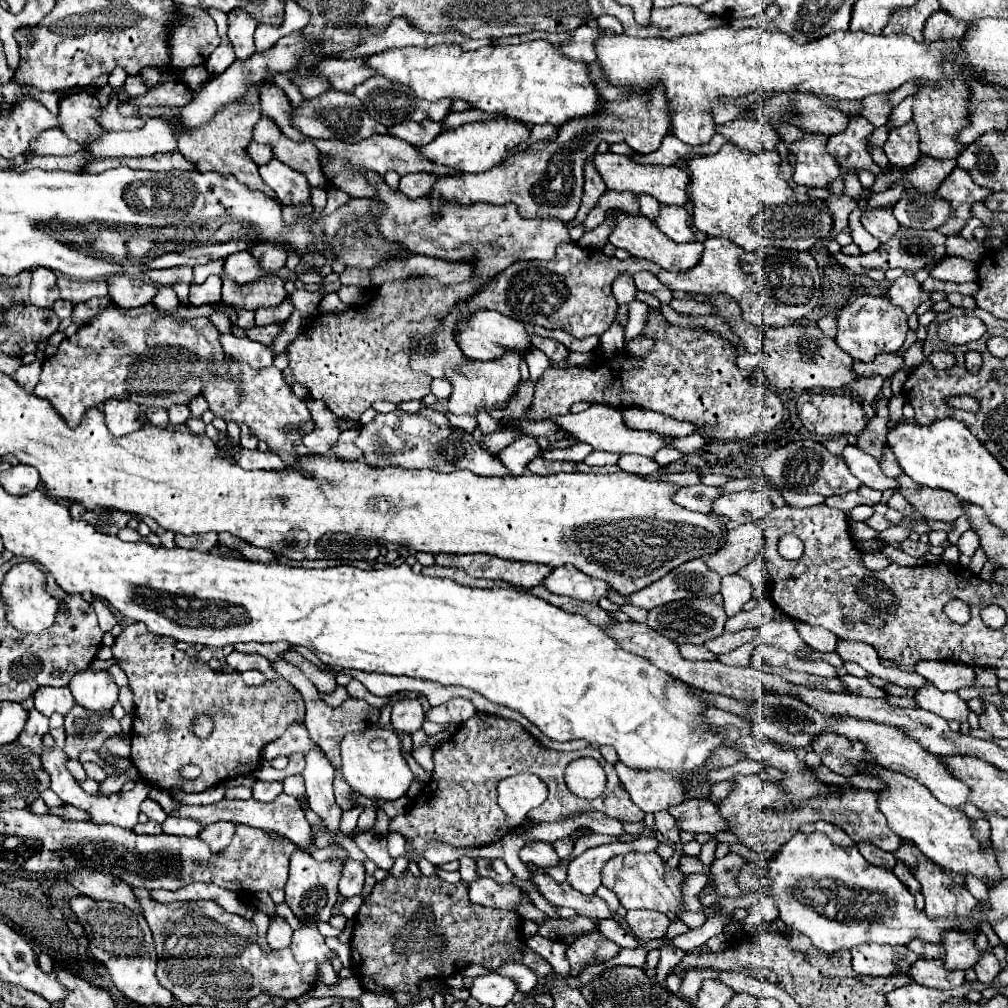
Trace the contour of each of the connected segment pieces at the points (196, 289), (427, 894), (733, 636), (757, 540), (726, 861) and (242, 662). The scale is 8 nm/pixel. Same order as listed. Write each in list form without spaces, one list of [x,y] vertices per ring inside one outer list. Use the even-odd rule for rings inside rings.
[[[210,275],[204,283],[190,285],[190,295],[188,301],[192,305],[204,305],[204,303],[218,303],[222,295],[222,279],[216,275]]]
[[[410,871],[404,877],[386,877],[376,883],[374,891],[354,917],[354,935],[350,941],[352,949],[352,971],[360,979],[366,991],[378,995],[396,995],[396,993],[418,993],[418,985],[424,979],[448,979],[456,975],[456,969],[464,969],[470,963],[484,965],[488,969],[498,969],[504,963],[524,963],[540,979],[546,979],[552,973],[552,965],[544,961],[538,953],[532,953],[524,945],[520,935],[520,917],[510,911],[488,909],[476,905],[468,899],[468,883],[446,883],[438,875],[432,877],[414,877]]]
[[[742,629],[738,633],[722,633],[720,637],[704,643],[704,647],[708,651],[712,651],[714,655],[722,655],[722,653],[728,653],[728,651],[732,651],[732,649],[748,643],[756,635],[758,635],[758,629]]]
[[[760,523],[738,525],[728,531],[724,547],[718,553],[708,555],[706,565],[722,577],[738,573],[764,551],[764,545],[764,529],[760,529]]]
[[[728,853],[722,859],[716,859],[712,863],[712,881],[716,883],[716,893],[726,897],[740,897],[744,895],[742,887],[736,883],[740,869],[748,865],[748,861],[738,853]]]
[[[232,651],[228,657],[226,657],[226,663],[230,669],[242,673],[244,669],[258,669],[266,675],[268,681],[274,681],[278,679],[278,673],[274,673],[270,669],[270,661],[262,655],[246,655],[246,653],[240,653],[240,651]]]

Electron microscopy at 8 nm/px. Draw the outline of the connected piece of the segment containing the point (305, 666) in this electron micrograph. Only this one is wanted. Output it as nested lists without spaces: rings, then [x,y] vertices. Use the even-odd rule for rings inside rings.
[[[294,651],[284,653],[284,659],[290,661],[292,665],[298,665],[298,667],[302,669],[302,673],[304,673],[304,675],[318,687],[320,693],[332,693],[332,691],[338,687],[336,677],[334,677],[332,673],[320,669],[318,665],[314,665],[314,663],[308,661],[306,657],[302,657],[300,653],[294,653]]]

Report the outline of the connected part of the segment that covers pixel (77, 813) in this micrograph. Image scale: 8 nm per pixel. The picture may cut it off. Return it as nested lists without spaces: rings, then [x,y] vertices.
[[[62,805],[62,807],[50,807],[52,815],[58,815],[66,821],[90,821],[90,815],[78,807],[72,805]]]

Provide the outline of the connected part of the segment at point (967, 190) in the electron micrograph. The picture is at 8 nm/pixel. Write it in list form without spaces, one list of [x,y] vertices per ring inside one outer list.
[[[956,167],[946,177],[946,181],[940,185],[938,193],[946,201],[950,201],[954,205],[954,211],[956,211],[954,217],[940,227],[940,231],[950,237],[952,233],[960,233],[962,227],[964,227],[964,223],[972,217],[972,205],[976,201],[984,201],[992,191],[982,189],[976,183],[972,183],[972,179],[968,177],[968,173],[964,173],[964,169]]]

